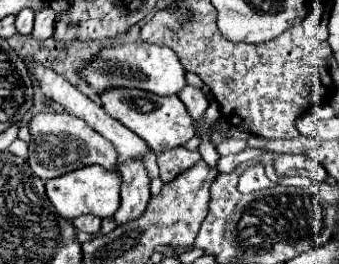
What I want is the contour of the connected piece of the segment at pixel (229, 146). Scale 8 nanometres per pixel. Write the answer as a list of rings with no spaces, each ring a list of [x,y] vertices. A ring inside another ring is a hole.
[[[225,139],[225,141],[221,141],[219,145],[217,145],[217,151],[219,151],[219,155],[229,155],[229,153],[239,153],[239,151],[243,151],[247,147],[247,141],[241,141],[241,139]]]

